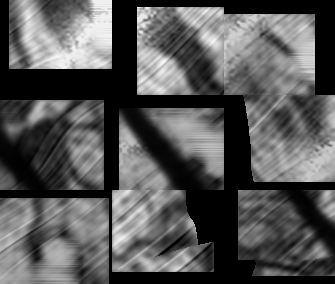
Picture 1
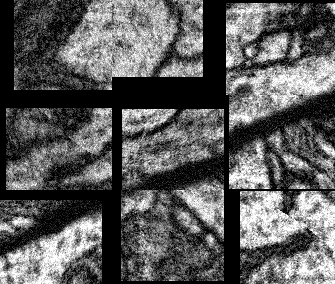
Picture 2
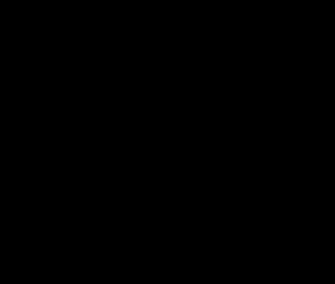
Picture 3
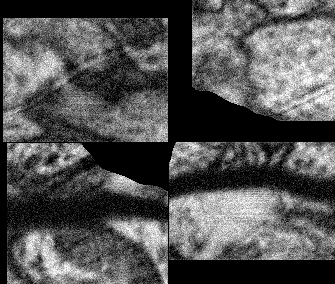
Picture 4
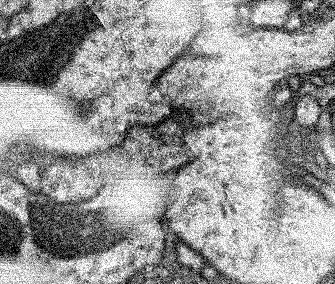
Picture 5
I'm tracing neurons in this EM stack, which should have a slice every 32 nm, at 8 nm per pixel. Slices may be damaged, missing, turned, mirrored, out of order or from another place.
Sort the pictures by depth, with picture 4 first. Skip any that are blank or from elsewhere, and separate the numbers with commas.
4, 2, 5, 1

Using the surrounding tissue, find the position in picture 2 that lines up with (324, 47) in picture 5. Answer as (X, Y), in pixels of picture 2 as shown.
(323, 78)

